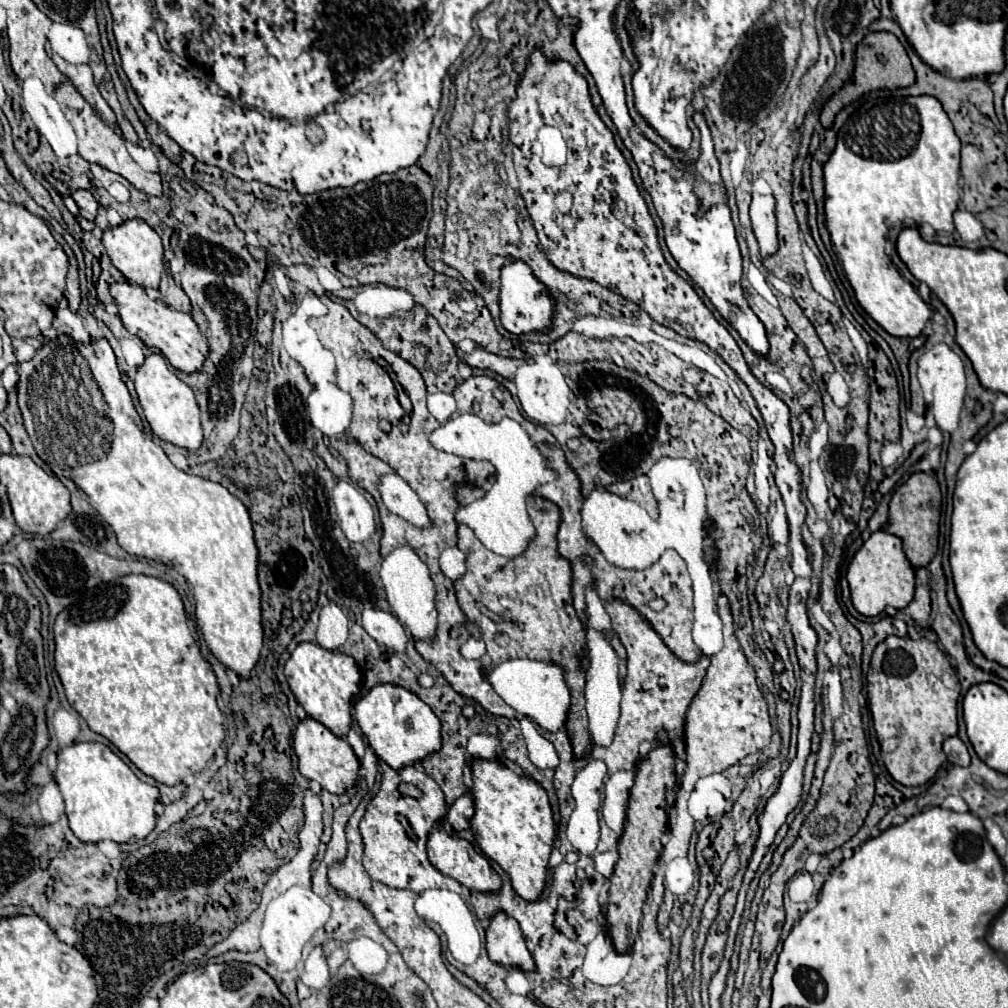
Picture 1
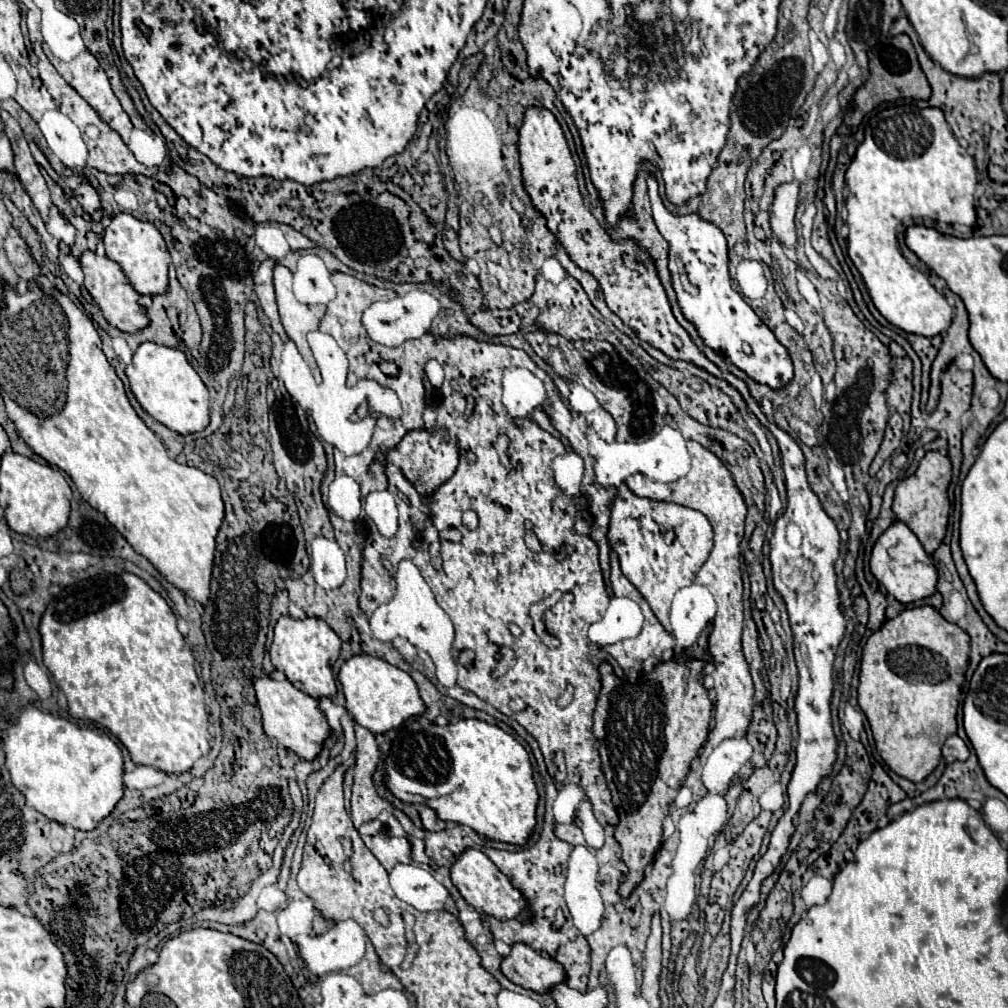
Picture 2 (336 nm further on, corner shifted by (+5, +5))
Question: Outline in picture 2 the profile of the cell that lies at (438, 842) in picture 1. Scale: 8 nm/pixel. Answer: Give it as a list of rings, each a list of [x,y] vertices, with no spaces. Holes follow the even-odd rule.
[[[465,848],[465,852],[461,852],[453,866],[451,866],[451,880],[457,886],[457,890],[461,892],[461,896],[477,910],[483,910],[489,916],[495,916],[499,920],[509,920],[519,916],[519,912],[525,908],[525,898],[519,894],[519,890],[515,890],[509,882],[509,878],[505,874],[501,874],[497,870],[497,866],[479,850],[479,848]]]

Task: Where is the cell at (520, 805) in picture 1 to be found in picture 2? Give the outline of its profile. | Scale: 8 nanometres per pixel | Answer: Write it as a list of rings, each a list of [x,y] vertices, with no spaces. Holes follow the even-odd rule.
[[[411,718],[397,728],[397,736],[391,742],[391,752],[385,760],[387,788],[403,802],[425,804],[437,812],[445,822],[457,822],[469,826],[481,836],[491,840],[523,846],[537,826],[537,802],[539,792],[533,780],[533,768],[527,750],[507,732],[497,726],[489,726],[481,720],[459,720],[457,724],[437,726]]]

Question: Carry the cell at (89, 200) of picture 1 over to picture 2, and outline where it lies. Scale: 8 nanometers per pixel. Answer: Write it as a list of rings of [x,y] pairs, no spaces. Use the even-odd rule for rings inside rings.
[[[79,184],[79,188],[75,188],[73,190],[73,196],[75,196],[75,200],[83,206],[83,210],[87,212],[87,214],[93,214],[95,210],[99,210],[101,208],[101,204],[99,204],[99,194],[95,192],[95,188],[91,186],[91,184]]]

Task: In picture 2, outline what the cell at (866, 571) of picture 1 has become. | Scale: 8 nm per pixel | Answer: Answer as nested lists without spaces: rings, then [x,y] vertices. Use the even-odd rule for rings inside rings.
[[[893,522],[875,542],[871,552],[871,572],[875,580],[883,584],[887,594],[899,600],[901,604],[931,596],[937,584],[937,570],[933,566],[931,556],[923,550],[917,536],[903,522]]]

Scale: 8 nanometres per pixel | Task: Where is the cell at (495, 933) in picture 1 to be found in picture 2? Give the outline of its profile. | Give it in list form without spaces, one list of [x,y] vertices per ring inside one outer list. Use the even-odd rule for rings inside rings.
[[[513,944],[501,962],[501,972],[513,982],[533,992],[547,992],[553,984],[565,980],[565,970],[553,958],[537,954],[527,944]]]

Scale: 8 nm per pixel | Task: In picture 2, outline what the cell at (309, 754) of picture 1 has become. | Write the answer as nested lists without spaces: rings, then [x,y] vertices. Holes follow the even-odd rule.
[[[269,676],[255,678],[255,692],[257,692],[257,704],[263,714],[263,730],[269,738],[277,740],[287,750],[293,750],[303,760],[315,760],[325,740],[331,736],[331,728],[327,724],[325,714],[319,708],[319,702],[305,692],[297,690],[289,680],[273,680]]]

